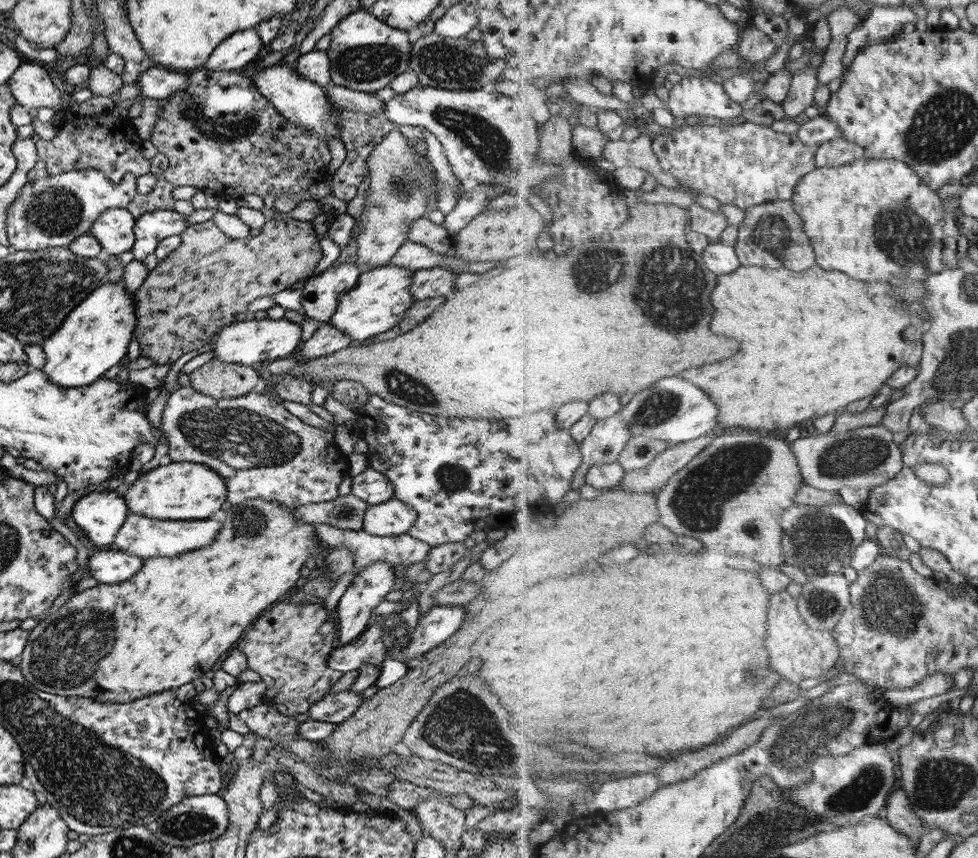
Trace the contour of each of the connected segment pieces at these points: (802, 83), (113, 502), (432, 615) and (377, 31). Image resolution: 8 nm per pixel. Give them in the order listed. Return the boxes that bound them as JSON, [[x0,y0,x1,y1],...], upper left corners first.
[[782,63,820,121],[70,491,128,548],[393,605,465,664],[326,12,409,92]]

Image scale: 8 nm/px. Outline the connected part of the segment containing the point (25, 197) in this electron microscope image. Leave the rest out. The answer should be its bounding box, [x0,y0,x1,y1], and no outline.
[5,169,137,251]

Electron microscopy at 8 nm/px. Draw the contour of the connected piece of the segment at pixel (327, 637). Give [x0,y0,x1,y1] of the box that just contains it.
[235,600,343,717]

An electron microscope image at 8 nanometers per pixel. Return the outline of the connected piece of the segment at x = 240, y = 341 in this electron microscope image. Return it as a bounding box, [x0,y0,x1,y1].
[212,319,301,366]

